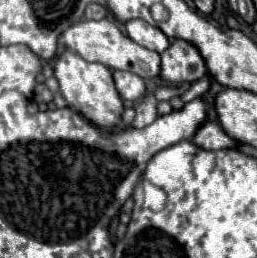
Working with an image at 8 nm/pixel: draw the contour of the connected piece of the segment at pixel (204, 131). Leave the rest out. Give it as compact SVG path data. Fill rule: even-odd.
M208 121L198 129L194 143L202 149L232 149L232 147L236 147L236 141L230 135L226 135L226 131L222 131L222 127L214 121Z

